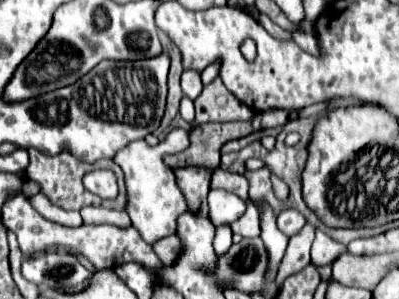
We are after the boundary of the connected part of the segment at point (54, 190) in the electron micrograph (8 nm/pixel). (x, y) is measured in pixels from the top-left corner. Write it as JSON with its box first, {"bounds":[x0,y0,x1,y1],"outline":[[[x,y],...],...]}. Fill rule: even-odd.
{"bounds":[27,148,125,210],"outline":[[[29,148],[27,152],[29,152],[29,156],[31,156],[31,164],[27,166],[27,176],[29,176],[29,180],[39,182],[39,184],[41,184],[41,192],[45,192],[47,198],[49,198],[55,206],[59,206],[59,208],[63,208],[63,210],[81,210],[83,206],[107,206],[107,208],[123,210],[123,206],[125,206],[125,204],[123,204],[123,202],[125,202],[123,172],[121,172],[121,168],[119,168],[113,160],[103,160],[103,162],[85,164],[85,162],[79,162],[77,158],[73,158],[73,156],[67,154],[67,152],[63,152],[63,154],[59,154],[59,156],[47,156],[47,154],[43,154],[43,152],[35,150],[35,148]],[[97,168],[115,170],[117,180],[119,180],[119,194],[117,194],[117,198],[113,198],[113,200],[103,200],[103,198],[91,194],[89,190],[85,190],[85,186],[83,186],[83,182],[81,182],[83,176],[85,176],[87,172],[91,172],[91,170],[97,170]]]}

